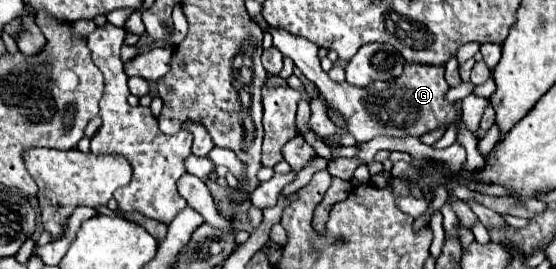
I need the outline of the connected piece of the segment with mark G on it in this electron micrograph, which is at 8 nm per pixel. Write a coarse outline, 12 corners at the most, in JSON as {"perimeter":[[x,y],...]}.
{"perimeter":[[279,26],[273,46],[347,120],[359,144],[421,138],[459,120],[445,66],[405,62],[365,88],[333,82],[317,46]]}

